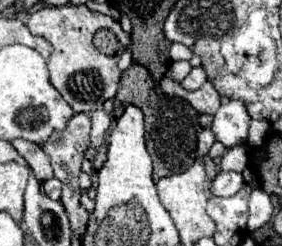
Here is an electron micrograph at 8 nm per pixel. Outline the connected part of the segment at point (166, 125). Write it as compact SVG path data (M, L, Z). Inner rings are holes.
M132 64L122 72L120 88L116 98L122 104L140 106L146 118L146 144L154 160L154 180L170 176L174 172L184 172L196 160L196 130L198 130L198 112L184 98L168 98L166 102L154 92L154 80L142 64Z

